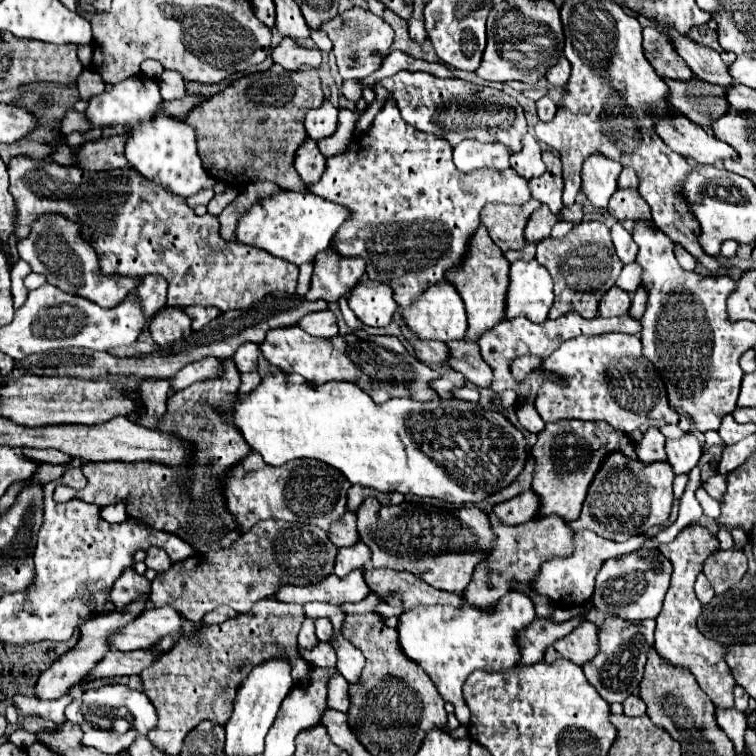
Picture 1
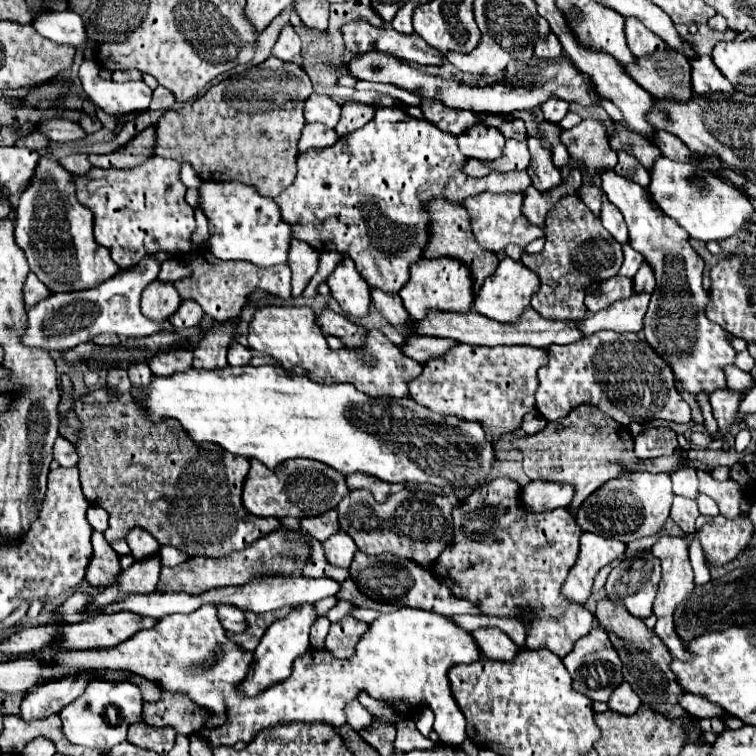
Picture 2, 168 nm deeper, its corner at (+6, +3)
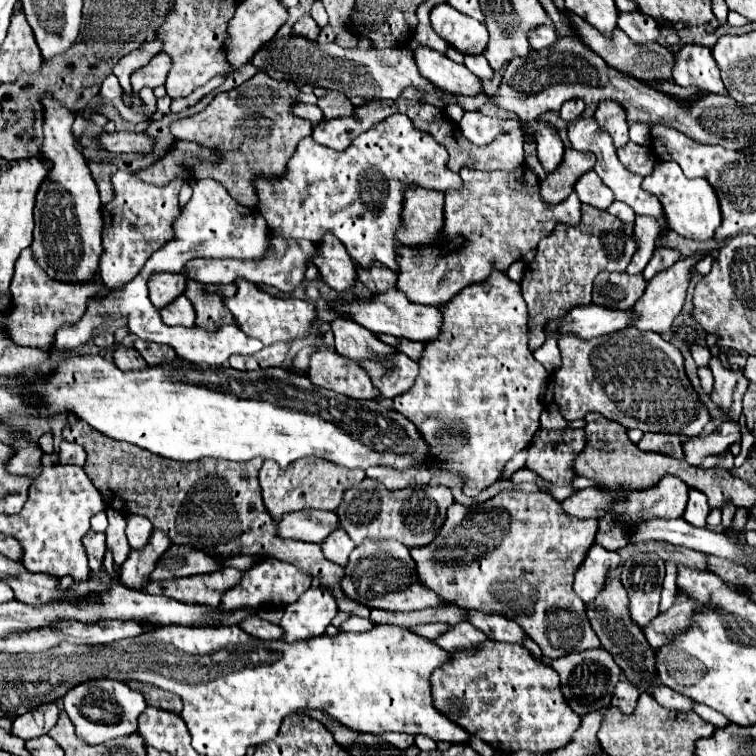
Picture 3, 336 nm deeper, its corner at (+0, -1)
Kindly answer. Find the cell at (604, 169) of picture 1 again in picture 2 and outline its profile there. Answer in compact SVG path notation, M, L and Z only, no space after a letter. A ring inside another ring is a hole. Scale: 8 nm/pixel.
M587 117L579 125L561 133L569 155L587 167L589 177L597 177L607 167L617 165L617 153L609 145L603 121Z

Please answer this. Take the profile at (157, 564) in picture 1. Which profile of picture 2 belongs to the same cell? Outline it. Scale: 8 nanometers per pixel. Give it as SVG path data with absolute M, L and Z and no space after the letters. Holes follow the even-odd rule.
M135 527L131 529L131 535L127 535L125 541L131 547L131 555L137 561L145 559L145 557L149 557L149 555L153 555L153 553L157 553L161 549L159 541L151 533L147 533L143 529L135 529Z

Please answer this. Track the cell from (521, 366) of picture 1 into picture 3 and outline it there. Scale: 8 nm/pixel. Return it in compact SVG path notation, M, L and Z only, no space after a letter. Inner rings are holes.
M493 271L485 283L465 287L465 291L441 309L445 311L445 335L427 343L413 387L393 399L393 409L409 415L409 419L417 423L417 429L425 435L431 447L429 461L435 467L463 475L467 479L463 487L465 495L475 497L481 489L501 477L505 465L517 451L531 443L539 429L549 373L529 351L527 305L519 283L511 281L505 273Z

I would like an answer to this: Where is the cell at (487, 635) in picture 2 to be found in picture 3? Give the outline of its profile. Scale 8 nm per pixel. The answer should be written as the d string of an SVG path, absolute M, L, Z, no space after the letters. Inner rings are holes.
M459 623L455 625L451 631L447 631L445 635L437 637L435 643L441 643L441 647L445 647L445 651L473 651L479 645L483 645L485 641L489 641L489 637L483 631L477 631L471 623Z

